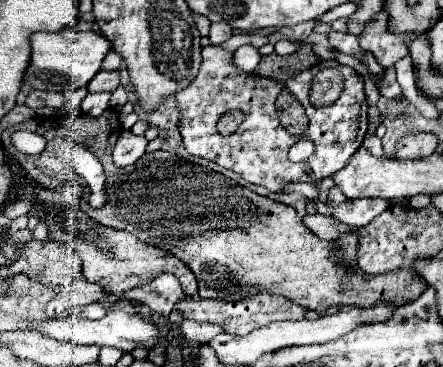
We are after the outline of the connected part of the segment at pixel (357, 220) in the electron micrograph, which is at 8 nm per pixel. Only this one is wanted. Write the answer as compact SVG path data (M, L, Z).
M361 198L361 200L347 200L337 206L331 206L325 202L317 202L315 206L317 206L319 214L333 216L339 222L353 226L353 228L363 228L383 210L387 210L391 204L387 200L379 200L379 198Z

